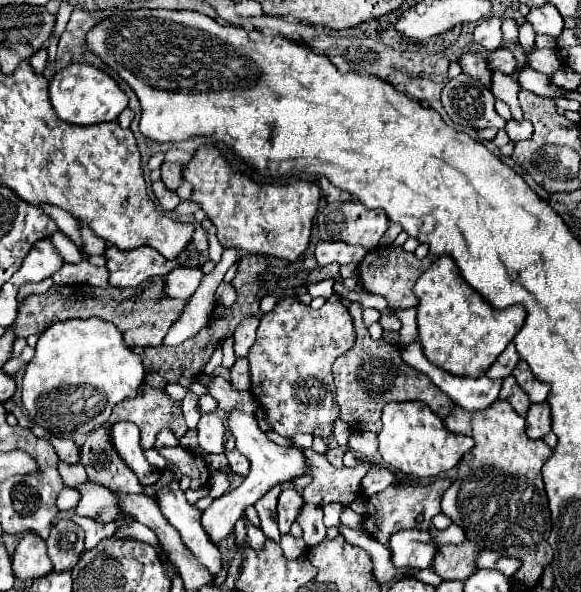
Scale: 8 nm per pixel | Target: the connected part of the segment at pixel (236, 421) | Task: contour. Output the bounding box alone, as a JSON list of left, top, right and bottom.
[202,410,306,544]

